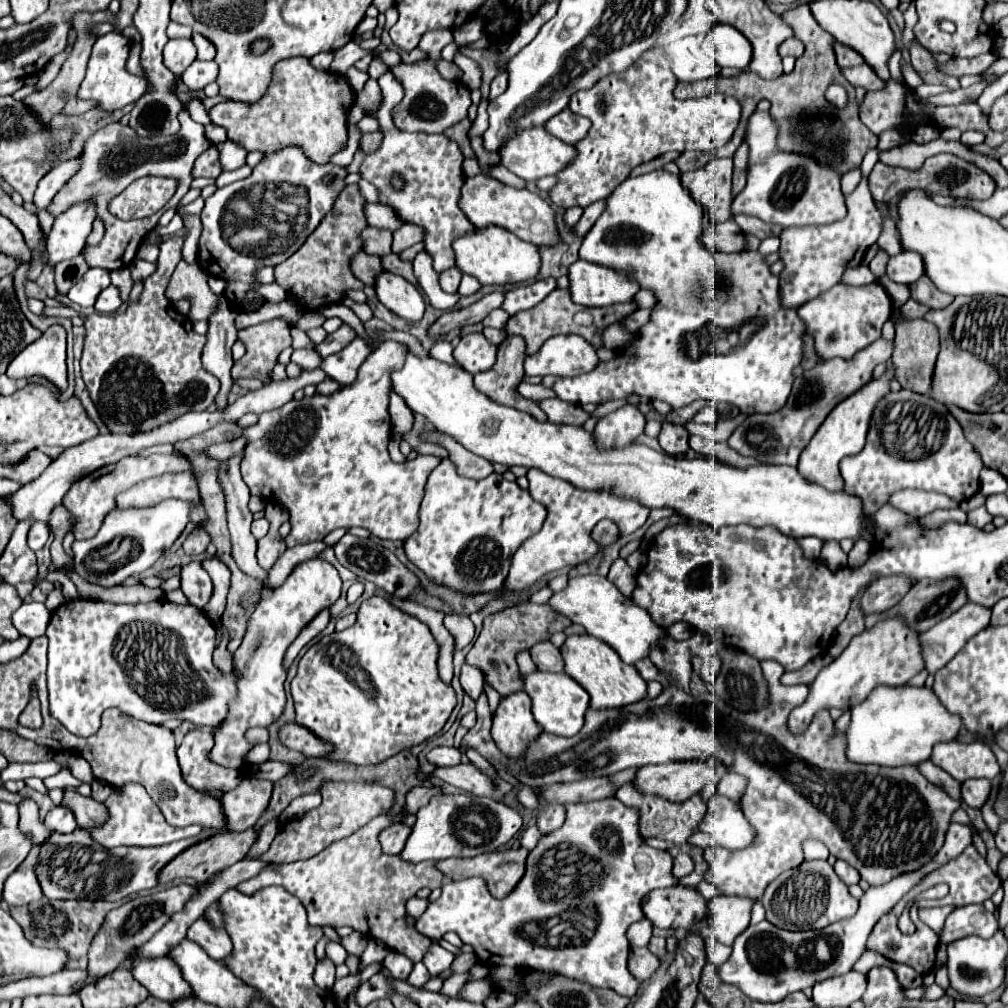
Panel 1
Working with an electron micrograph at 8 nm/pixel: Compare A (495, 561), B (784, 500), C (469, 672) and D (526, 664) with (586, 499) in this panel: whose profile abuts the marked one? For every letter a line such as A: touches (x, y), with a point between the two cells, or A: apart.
A: touches (527, 537)
B: touches (590, 489)
C: apart
D: apart

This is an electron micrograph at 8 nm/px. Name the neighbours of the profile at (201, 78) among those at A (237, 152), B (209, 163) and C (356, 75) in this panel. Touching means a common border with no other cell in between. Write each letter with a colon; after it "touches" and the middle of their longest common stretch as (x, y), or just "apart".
A: apart
B: apart
C: apart

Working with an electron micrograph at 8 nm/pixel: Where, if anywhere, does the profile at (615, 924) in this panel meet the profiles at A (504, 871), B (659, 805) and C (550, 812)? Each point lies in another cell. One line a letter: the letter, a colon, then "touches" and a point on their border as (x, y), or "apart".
A: touches (487, 885)
B: touches (634, 809)
C: touches (561, 825)

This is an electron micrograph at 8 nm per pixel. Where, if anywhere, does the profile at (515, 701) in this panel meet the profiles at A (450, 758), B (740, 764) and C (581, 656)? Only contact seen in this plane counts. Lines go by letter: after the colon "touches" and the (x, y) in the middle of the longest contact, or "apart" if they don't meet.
A: apart
B: touches (528, 750)
C: apart

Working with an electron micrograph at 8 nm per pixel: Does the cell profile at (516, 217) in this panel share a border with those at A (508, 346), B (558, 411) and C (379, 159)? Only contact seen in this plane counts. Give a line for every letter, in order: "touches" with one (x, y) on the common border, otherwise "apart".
A: apart
B: apart
C: touches (462, 208)

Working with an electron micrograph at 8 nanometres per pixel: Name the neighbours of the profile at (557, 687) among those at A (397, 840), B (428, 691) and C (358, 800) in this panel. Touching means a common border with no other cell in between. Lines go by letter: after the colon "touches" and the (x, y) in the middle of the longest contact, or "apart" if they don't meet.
A: apart
B: apart
C: apart

